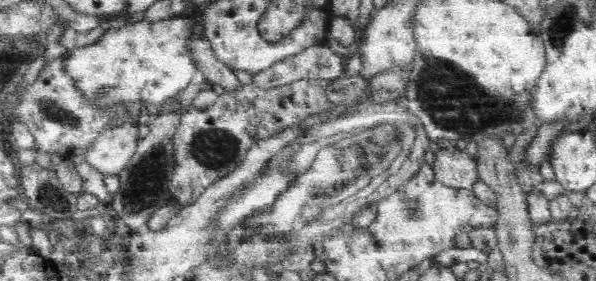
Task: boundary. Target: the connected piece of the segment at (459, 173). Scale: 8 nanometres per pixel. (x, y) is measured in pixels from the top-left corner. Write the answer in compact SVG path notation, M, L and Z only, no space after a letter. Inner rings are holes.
M452 144L436 151L432 167L435 177L452 188L470 190L479 180L476 161L460 144Z

